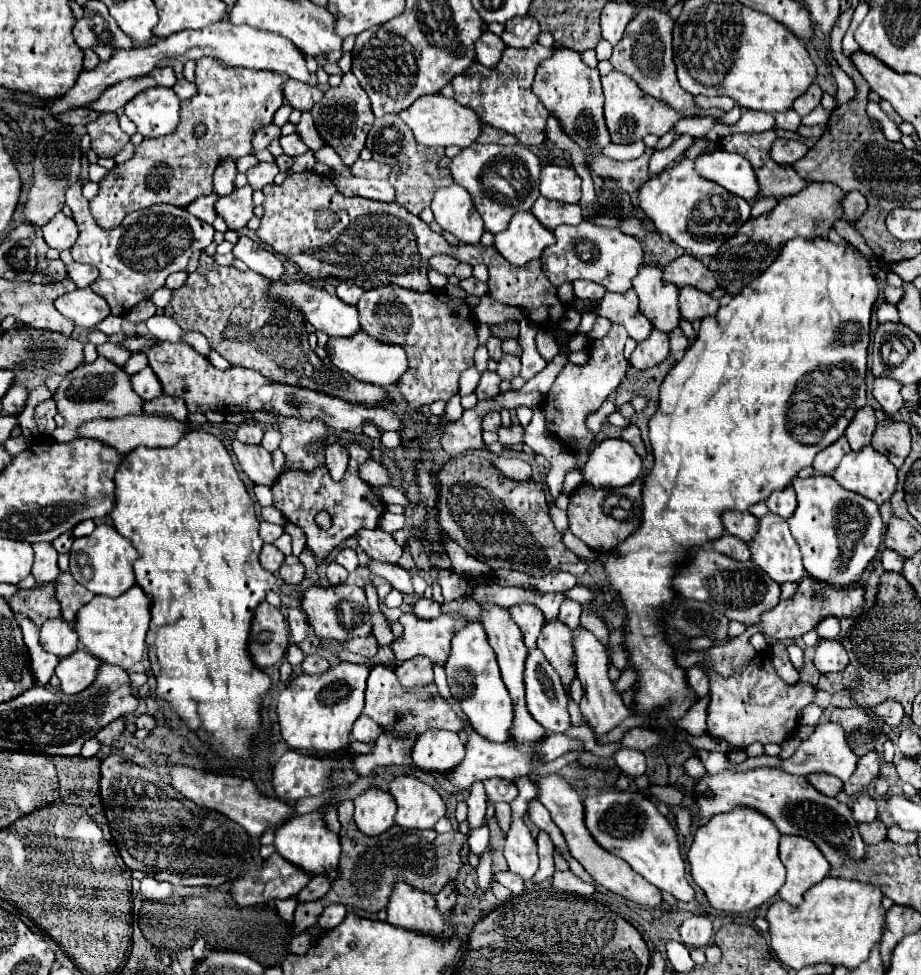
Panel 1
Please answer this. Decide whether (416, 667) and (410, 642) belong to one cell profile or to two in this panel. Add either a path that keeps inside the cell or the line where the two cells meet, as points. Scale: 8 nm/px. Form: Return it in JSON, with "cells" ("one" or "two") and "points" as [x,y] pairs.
{"cells":"two","points":[[394,668],[399,666],[399,664],[409,661],[411,658],[414,658],[416,656],[424,656],[430,658],[434,663]]}

